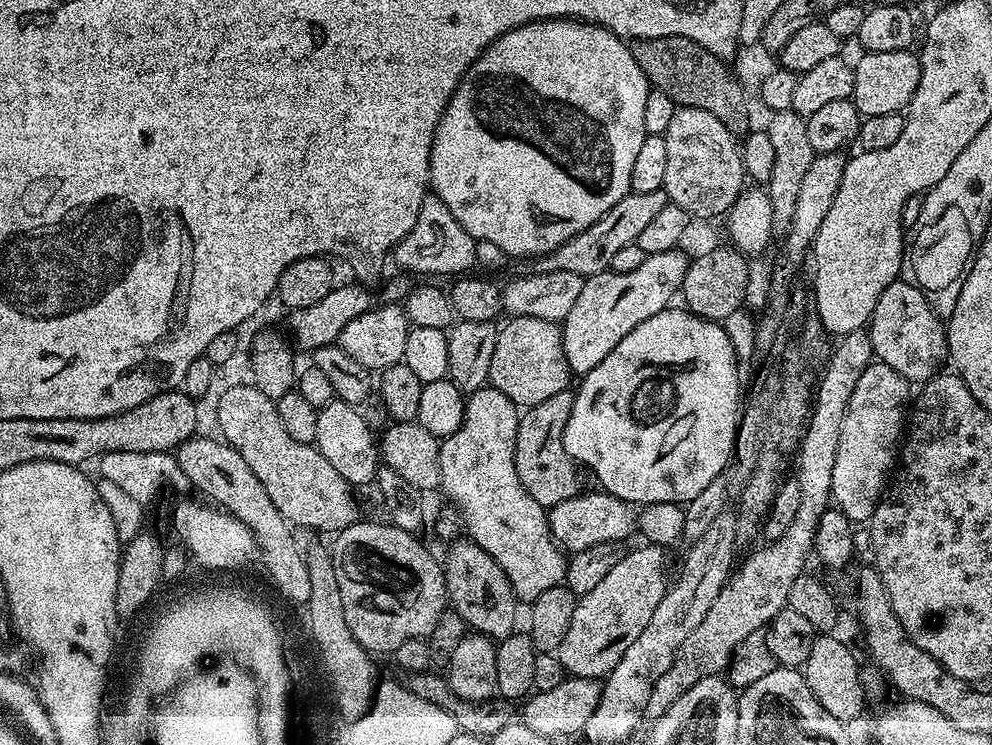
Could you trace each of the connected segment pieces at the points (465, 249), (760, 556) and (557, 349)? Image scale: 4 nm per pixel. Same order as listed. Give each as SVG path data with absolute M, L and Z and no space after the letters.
M434 194L425 196L422 202L422 210L418 210L418 222L414 222L414 230L406 234L396 243L394 260L396 256L397 269L405 273L418 272L424 278L436 278L432 276L448 276L447 278L464 274L469 271L468 267L476 264L476 241L450 214L446 202L442 202Z
M865 329L851 331L841 337L839 344L826 368L822 370L818 383L814 388L812 415L804 436L800 440L800 451L794 461L794 479L802 490L802 502L798 506L798 514L794 514L794 522L777 540L765 543L765 548L757 547L749 551L744 561L722 586L718 598L714 598L714 606L706 610L706 618L678 646L678 654L674 662L670 662L670 670L658 678L654 690L650 690L650 698L646 702L643 715L649 721L662 718L694 682L702 682L707 676L720 676L732 661L734 650L738 650L741 642L746 642L750 634L767 629L774 617L786 607L790 586L794 586L794 578L804 571L804 563L814 552L818 518L828 507L832 499L832 471L834 470L834 454L838 450L838 434L842 434L842 418L846 418L846 406L850 402L850 394L854 394L854 386L858 386L858 378L862 371L873 363L872 340Z
M513 316L499 325L494 342L494 358L490 358L490 374L487 383L496 388L510 402L527 410L546 402L553 394L569 387L568 363L564 349L564 329L555 320Z

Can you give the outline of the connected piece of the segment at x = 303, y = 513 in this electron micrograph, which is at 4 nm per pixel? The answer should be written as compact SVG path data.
M252 382L232 384L217 398L216 424L220 427L219 435L224 443L242 454L250 470L254 470L258 482L262 482L266 494L270 494L270 502L278 506L278 514L282 514L282 518L286 518L289 524L297 529L313 528L316 532L335 534L361 519L362 513L356 509L356 500L352 497L353 485L348 484L346 478L342 478L342 474L338 474L338 470L326 462L326 458L322 458L315 446L294 442L294 438L286 434L286 426L282 426L282 418L278 418L276 401L262 394Z

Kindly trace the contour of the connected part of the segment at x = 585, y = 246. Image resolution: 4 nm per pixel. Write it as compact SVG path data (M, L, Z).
M651 188L648 192L629 191L627 196L614 206L610 206L610 210L606 210L606 214L602 214L602 218L598 218L594 226L586 226L586 230L574 234L574 238L570 238L554 251L535 257L531 261L531 271L570 270L570 274L578 274L585 278L607 272L616 251L622 250L622 246L635 244L638 234L642 234L647 224L658 215L658 210L662 210L662 206L666 206L669 202L668 193L663 188Z

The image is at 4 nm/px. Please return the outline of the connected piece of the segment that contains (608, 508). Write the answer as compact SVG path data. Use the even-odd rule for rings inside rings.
M585 491L566 502L558 502L558 506L554 506L548 512L548 525L552 531L552 537L565 553L581 552L599 544L624 542L631 532L637 531L638 516L633 505L619 500L617 496L612 496L609 492L595 491Z

